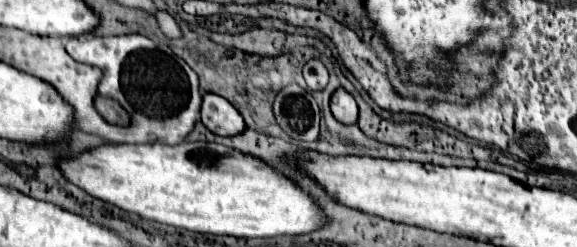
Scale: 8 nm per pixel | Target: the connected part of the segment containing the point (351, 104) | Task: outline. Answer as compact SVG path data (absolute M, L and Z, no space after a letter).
M338 88L332 94L330 110L332 110L332 116L342 124L356 124L356 120L358 120L358 106L356 106L354 98L342 88Z

